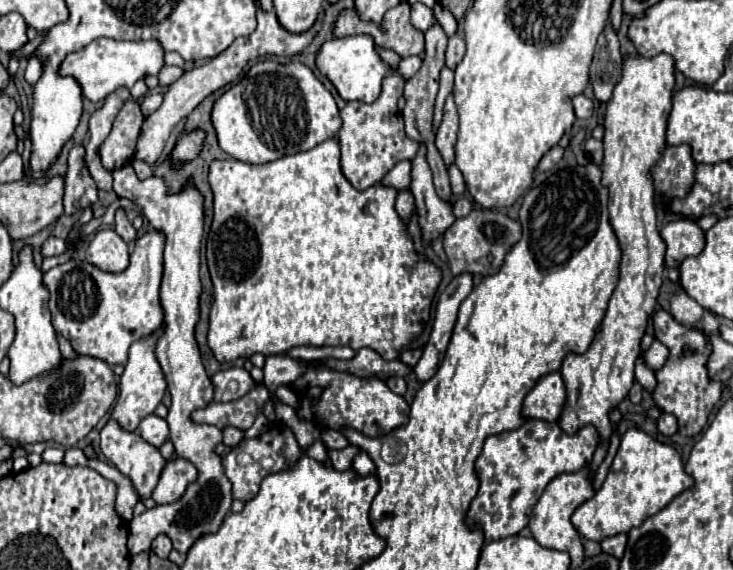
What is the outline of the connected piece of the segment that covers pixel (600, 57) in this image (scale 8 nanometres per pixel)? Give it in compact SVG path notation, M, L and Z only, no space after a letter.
M607 24L603 34L599 36L595 56L591 62L589 78L593 84L595 98L601 102L607 102L611 98L613 86L621 78L621 52L619 52L619 40L613 28Z

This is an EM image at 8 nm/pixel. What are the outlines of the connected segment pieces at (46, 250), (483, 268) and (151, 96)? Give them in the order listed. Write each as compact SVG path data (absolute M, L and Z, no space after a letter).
M49 236L47 242L43 244L43 256L57 256L57 254L63 254L67 250L67 242L61 240L61 238L55 238L55 236Z
M471 210L469 216L457 218L443 234L443 246L449 258L451 272L457 276L461 272L471 274L493 274L503 264L505 254L511 250L511 246L521 238L521 226L519 222L511 220L509 216L493 210Z
M149 93L140 104L142 113L145 117L152 114L163 102L163 93Z

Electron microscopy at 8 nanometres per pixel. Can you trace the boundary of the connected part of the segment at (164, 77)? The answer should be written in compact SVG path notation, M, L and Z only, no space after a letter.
M163 66L161 72L159 72L159 84L161 84L161 86L169 86L169 84L173 84L181 74L183 74L183 70L177 68L177 66Z

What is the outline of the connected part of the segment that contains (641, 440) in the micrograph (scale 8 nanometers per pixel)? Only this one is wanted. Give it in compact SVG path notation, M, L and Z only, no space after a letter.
M629 428L621 436L619 450L609 468L609 474L591 500L585 500L571 516L573 526L583 538L601 542L607 536L629 532L635 526L641 526L645 518L657 514L665 508L675 496L693 486L693 478L683 470L679 452L663 442L653 440L639 428Z

